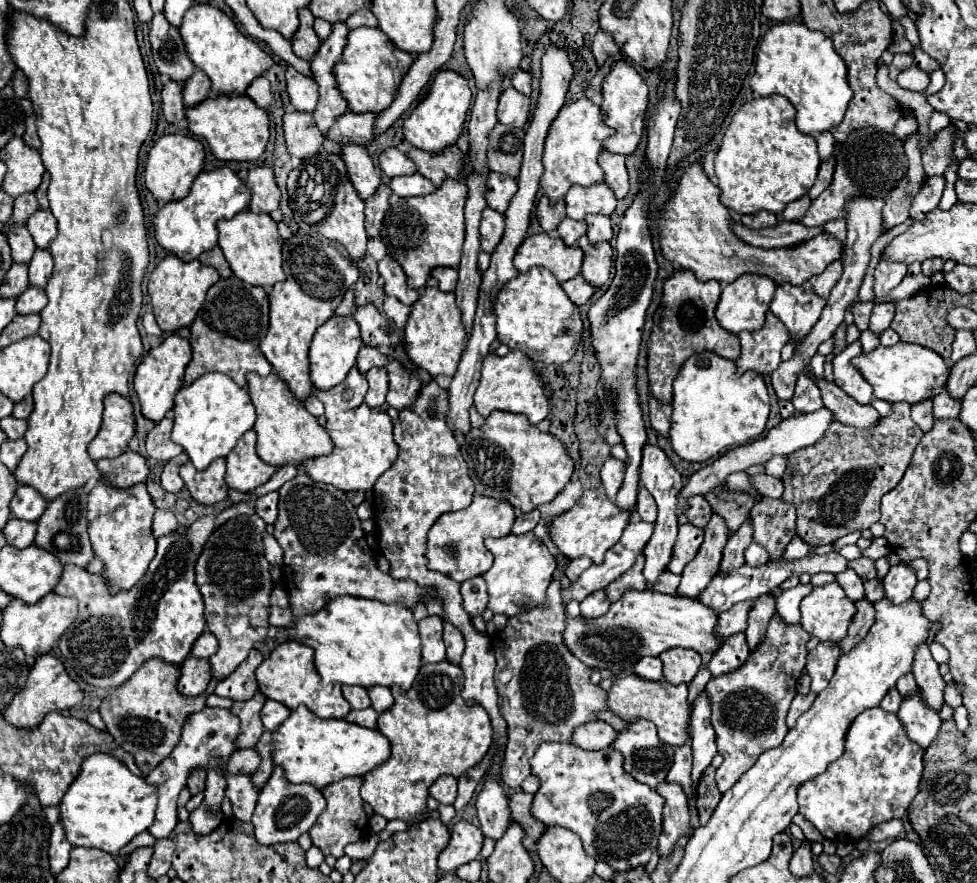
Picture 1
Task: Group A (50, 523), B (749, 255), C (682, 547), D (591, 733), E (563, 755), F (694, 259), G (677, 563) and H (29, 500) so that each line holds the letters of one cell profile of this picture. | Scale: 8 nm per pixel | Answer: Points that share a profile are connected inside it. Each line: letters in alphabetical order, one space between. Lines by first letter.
A
B F
C G
D
E
H

